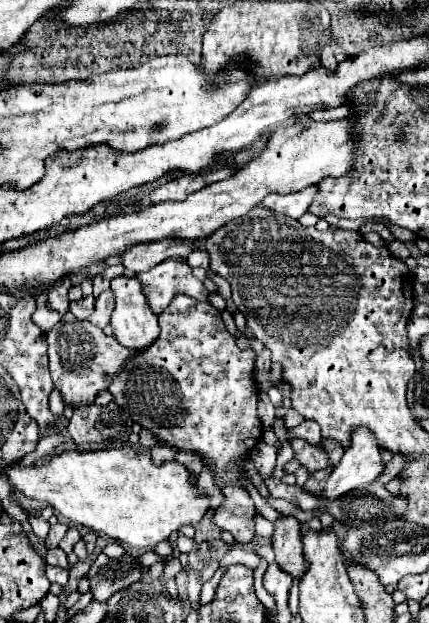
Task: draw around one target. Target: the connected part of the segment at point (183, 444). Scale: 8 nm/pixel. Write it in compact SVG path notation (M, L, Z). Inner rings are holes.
M176 295L160 315L158 341L126 363L108 387L114 401L162 443L216 461L216 477L226 499L216 509L214 523L230 531L240 545L252 543L256 535L256 507L246 489L238 485L238 481L246 481L246 475L236 465L262 437L262 425L256 413L258 389L254 383L254 357L256 353L252 349L238 349L234 337L224 327L220 311L208 301Z

